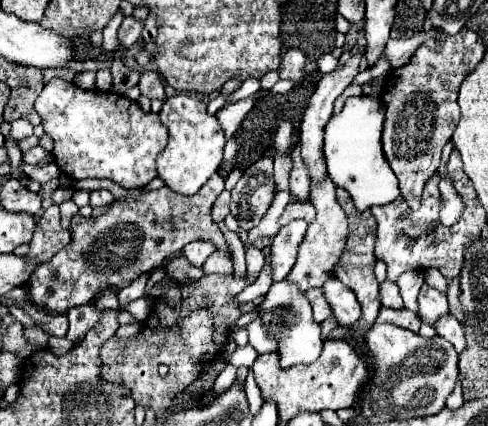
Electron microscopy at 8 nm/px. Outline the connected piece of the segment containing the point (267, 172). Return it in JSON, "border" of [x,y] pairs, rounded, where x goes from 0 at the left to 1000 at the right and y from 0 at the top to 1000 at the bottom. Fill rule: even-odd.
{"border":[[[533,371],[508,390],[496,418],[475,441],[471,498],[492,535],[516,540],[529,531],[561,465],[561,394],[557,371]]]}

